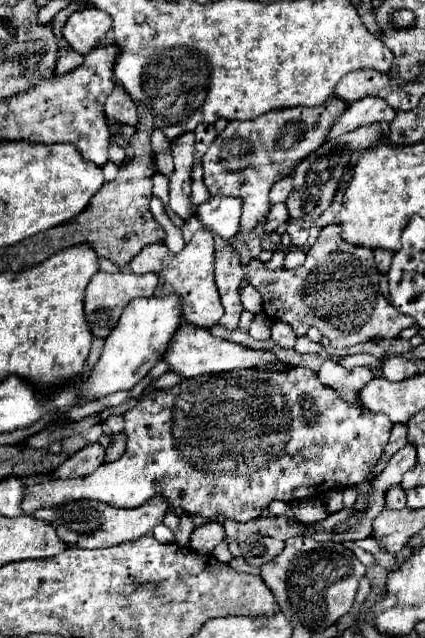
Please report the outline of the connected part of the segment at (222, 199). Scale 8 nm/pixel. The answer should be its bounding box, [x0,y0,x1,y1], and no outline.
[198,196,242,240]

